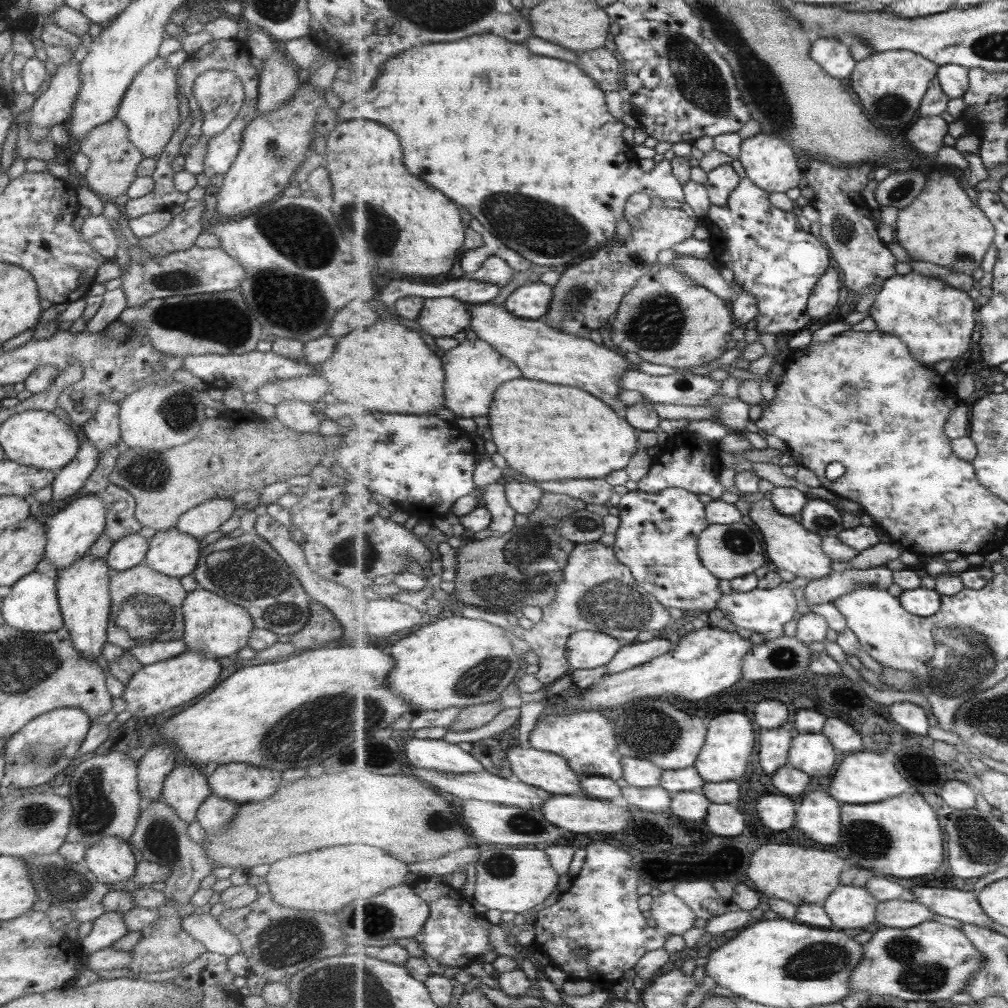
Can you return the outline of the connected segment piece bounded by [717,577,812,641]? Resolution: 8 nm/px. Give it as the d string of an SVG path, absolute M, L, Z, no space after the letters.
M796 577L792 581L783 581L778 587L762 589L757 587L754 591L739 592L732 589L729 594L723 594L718 600L719 614L722 614L737 626L738 631L745 634L759 634L765 641L775 640L785 636L783 628L791 622L797 614L798 588L805 588L812 578Z

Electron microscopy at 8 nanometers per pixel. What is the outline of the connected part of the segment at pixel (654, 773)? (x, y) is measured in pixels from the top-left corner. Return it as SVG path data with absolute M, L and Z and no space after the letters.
M631 756L624 758L622 766L624 767L624 779L626 782L637 788L653 788L659 786L665 771L657 766L657 764L653 764L651 760L631 758Z

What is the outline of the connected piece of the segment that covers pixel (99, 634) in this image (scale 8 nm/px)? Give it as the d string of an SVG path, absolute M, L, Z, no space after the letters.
M87 552L65 568L52 573L56 581L56 595L64 627L69 631L74 647L89 660L95 660L105 644L105 628L110 613L110 571L103 558Z

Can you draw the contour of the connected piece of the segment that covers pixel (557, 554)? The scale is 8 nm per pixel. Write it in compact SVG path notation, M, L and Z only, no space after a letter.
M546 492L541 499L539 508L528 516L528 525L516 526L511 532L494 534L469 541L465 546L455 549L458 559L455 576L455 588L453 596L462 605L475 604L479 608L483 606L493 608L491 611L511 615L515 610L525 606L542 606L554 602L554 598L560 582L563 582L564 571L568 565L571 551L577 543L563 538L556 529L556 522L561 517L568 517L578 510L585 510L587 503L569 496L568 494L555 494Z

